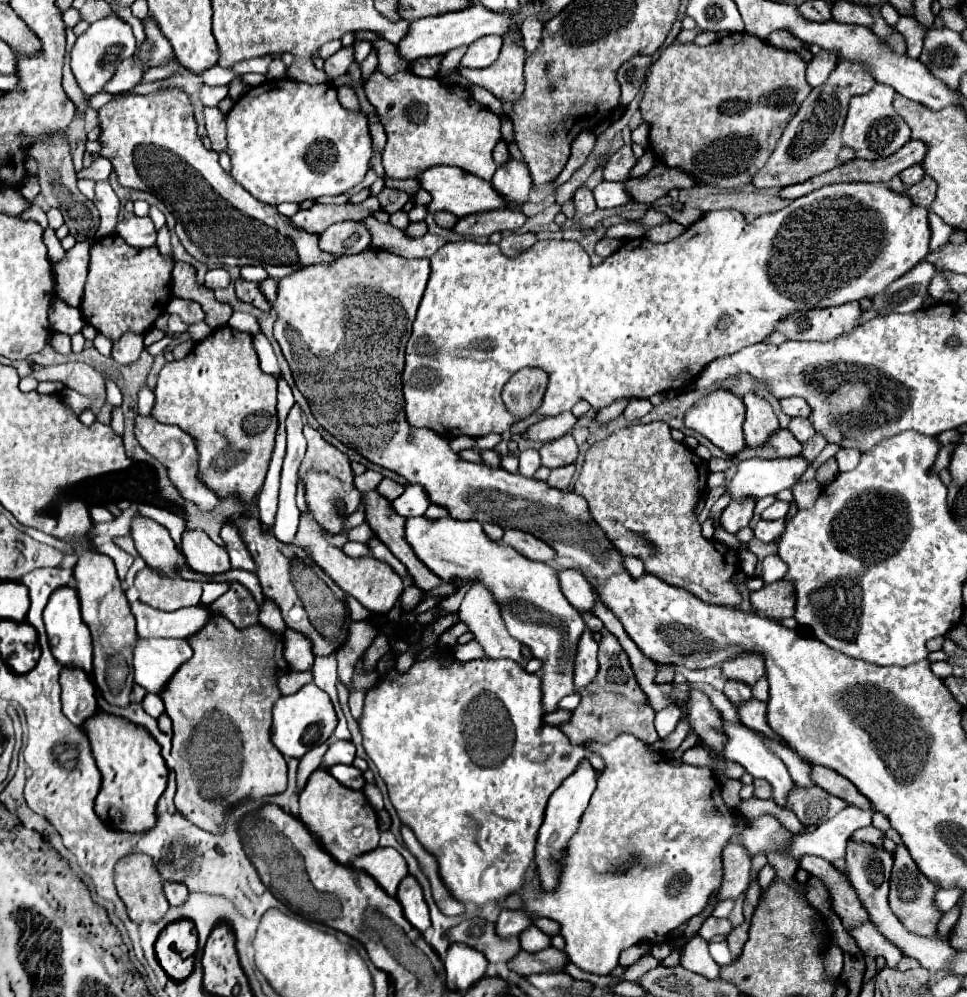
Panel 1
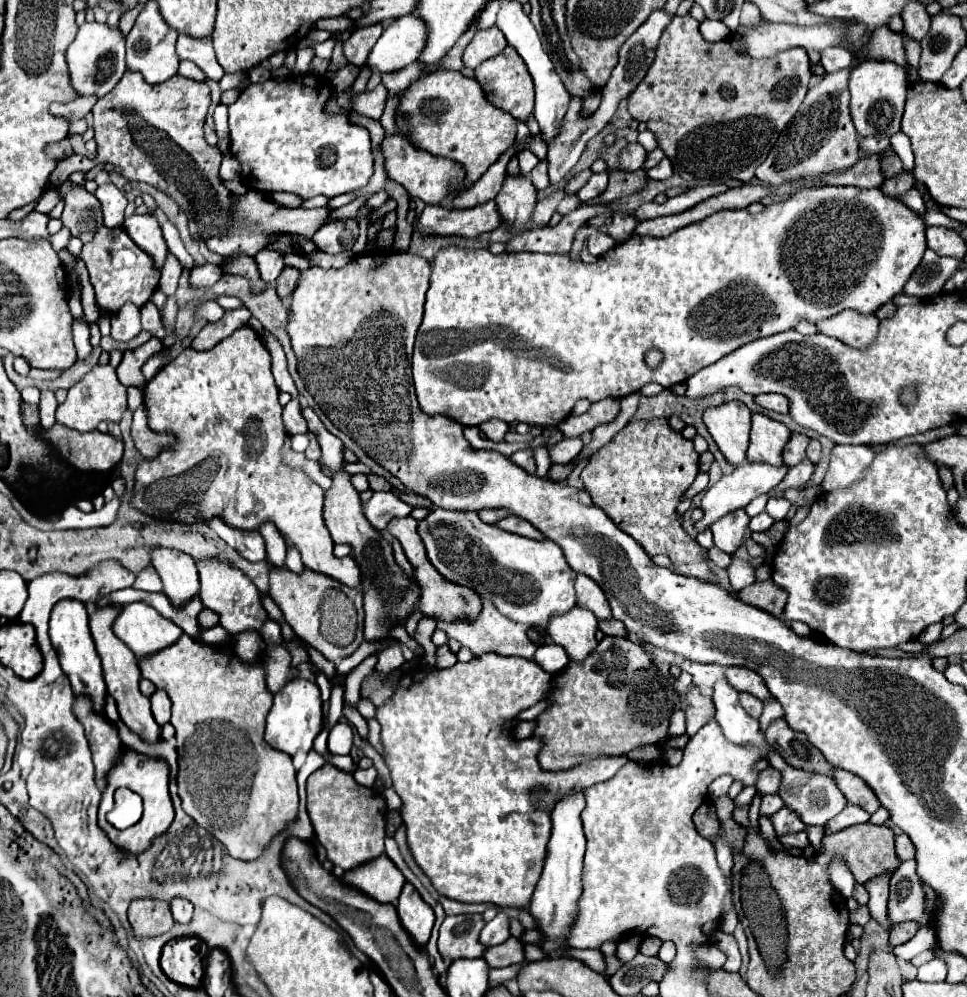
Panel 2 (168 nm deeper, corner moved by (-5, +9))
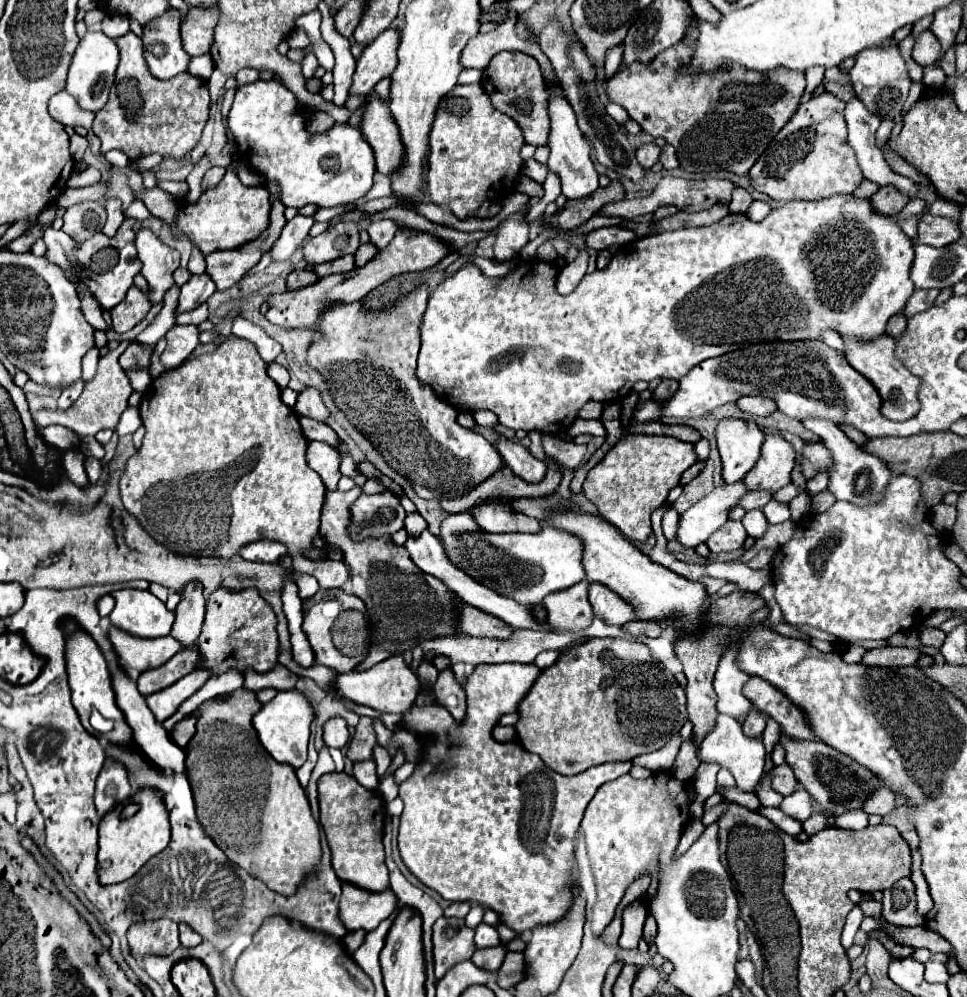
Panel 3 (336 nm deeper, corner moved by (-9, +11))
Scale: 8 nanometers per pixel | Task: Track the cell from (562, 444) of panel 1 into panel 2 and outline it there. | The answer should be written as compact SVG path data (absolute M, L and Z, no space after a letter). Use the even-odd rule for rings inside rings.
M563 437L561 441L557 441L551 449L549 449L549 457L553 463L559 463L559 465L567 465L571 463L579 451L581 451L583 443L579 437Z

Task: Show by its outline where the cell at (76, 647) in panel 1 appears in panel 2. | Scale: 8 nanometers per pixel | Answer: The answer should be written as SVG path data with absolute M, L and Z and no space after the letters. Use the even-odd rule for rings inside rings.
M63 599L59 601L59 605L55 605L55 609L51 611L51 619L49 619L49 637L51 643L59 655L61 661L61 669L65 671L65 675L71 681L73 693L75 695L89 695L93 701L95 711L103 713L103 705L105 705L105 681L103 681L103 673L101 673L101 659L95 651L95 643L89 631L89 621L87 621L87 609L81 601L75 599Z

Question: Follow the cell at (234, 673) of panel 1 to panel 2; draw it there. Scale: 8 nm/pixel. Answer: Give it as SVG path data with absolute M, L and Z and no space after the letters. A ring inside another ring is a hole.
M183 635L183 639L179 639L177 645L171 645L169 649L163 649L161 653L157 653L153 657L153 661L145 661L139 659L139 669L141 675L149 681L155 683L157 689L167 691L173 707L171 707L171 725L175 727L175 739L179 743L177 753L179 753L179 773L177 773L177 785L179 785L179 797L183 801L183 811L193 817L201 827L205 827L215 839L219 839L229 855L239 857L243 861L251 861L255 859L259 853L263 853L267 841L271 841L271 837L275 833L279 833L295 815L297 815L297 807L299 807L299 797L297 797L297 781L295 781L295 767L291 763L291 757L287 757L285 753L279 753L279 749L271 749L271 745L267 745L267 741L263 739L263 729L265 729L265 719L267 713L273 705L273 693L267 689L265 683L265 669L263 669L263 661L255 659L255 661L241 661L237 657L237 653L233 651L233 645L207 645L195 639L187 639L187 635Z

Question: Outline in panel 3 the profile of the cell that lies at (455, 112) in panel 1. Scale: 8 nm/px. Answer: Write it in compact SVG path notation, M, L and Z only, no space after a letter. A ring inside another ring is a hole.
M481 83L457 85L447 99L439 103L429 143L429 201L447 205L457 219L467 219L485 201L501 201L501 195L515 191L515 181L523 165L519 155L525 143L523 131L509 115L493 107Z

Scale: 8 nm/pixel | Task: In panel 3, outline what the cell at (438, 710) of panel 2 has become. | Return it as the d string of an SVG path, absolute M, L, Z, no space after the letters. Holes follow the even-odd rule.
M503 663L503 665L479 665L475 667L473 675L467 679L465 683L465 693L467 693L467 717L463 723L455 723L455 719L451 717L451 713L441 707L441 705L429 705L429 707L411 707L409 711L403 713L403 725L407 727L407 731L411 733L431 733L431 735L437 735L435 739L435 745L431 745L429 749L429 755L425 759L425 765L417 765L415 773L403 781L399 785L399 797L403 799L405 807L403 807L403 813L401 813L401 821L399 821L399 837L397 837L397 843L399 843L399 855L403 859L403 863L407 865L407 869L429 889L437 891L445 901L469 901L469 903L479 903L479 905L485 905L489 909L493 909L501 923L507 925L509 929L513 929L517 935L525 933L525 931L531 931L533 927L537 925L549 925L553 921L559 921L567 915L571 903L573 903L573 893L571 893L571 887L573 887L573 875L575 875L575 869L577 869L577 861L575 861L575 835L577 835L577 829L581 825L581 819L583 819L583 813L585 813L585 807L589 805L589 801L593 799L593 795L597 793L597 789L607 783L607 781L613 781L617 777L621 777L623 773L629 773L631 769L631 763L603 763L603 765L597 765L597 767L591 767L587 769L585 773L579 773L575 777L561 777L559 773L551 771L541 757L533 755L533 753L527 753L517 741L507 741L507 743L499 743L491 737L491 729L497 725L499 717L505 715L505 713L515 713L517 711L517 705L519 705L519 699L523 699L527 695L527 691L531 689L531 685L535 683L535 679L539 677L541 669L535 667L533 663L531 665L521 665L521 663Z

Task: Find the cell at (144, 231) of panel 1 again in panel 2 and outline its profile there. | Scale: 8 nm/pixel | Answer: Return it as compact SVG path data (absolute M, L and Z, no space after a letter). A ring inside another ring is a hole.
M131 215L125 219L127 235L155 259L155 265L161 269L167 257L167 245L161 235L159 221L153 215Z

